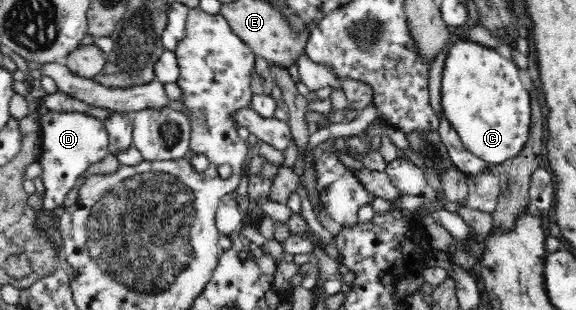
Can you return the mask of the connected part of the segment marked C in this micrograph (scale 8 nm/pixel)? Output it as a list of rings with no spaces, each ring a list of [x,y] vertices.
[[[466,39],[450,42],[442,71],[441,103],[444,116],[457,132],[465,149],[492,166],[516,158],[528,142],[531,123],[530,91],[522,87],[518,66],[512,57],[502,56],[496,49]]]

